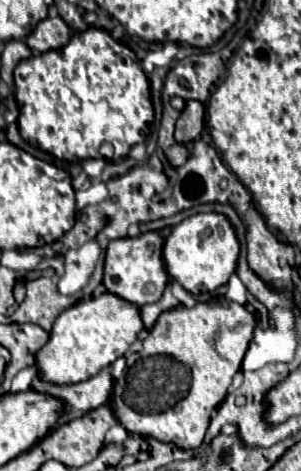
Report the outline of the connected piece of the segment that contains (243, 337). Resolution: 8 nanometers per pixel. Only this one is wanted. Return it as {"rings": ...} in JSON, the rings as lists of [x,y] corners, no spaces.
{"rings":[[[218,299],[210,303],[198,303],[192,309],[180,305],[162,313],[138,351],[138,357],[146,359],[136,361],[126,373],[126,387],[122,393],[124,401],[118,397],[112,399],[116,403],[114,415],[118,423],[130,435],[154,437],[184,451],[200,447],[212,409],[222,403],[234,375],[240,371],[254,327],[256,319],[246,311],[246,307],[238,303],[222,303]]]}

